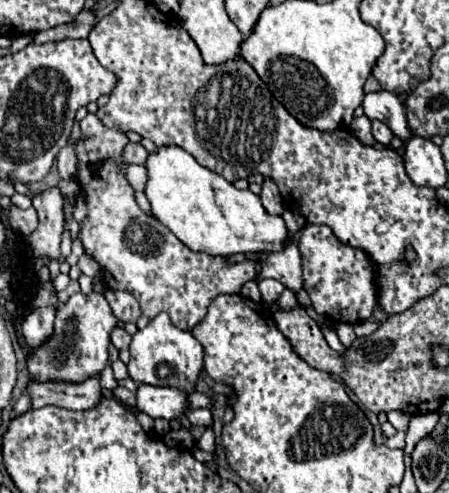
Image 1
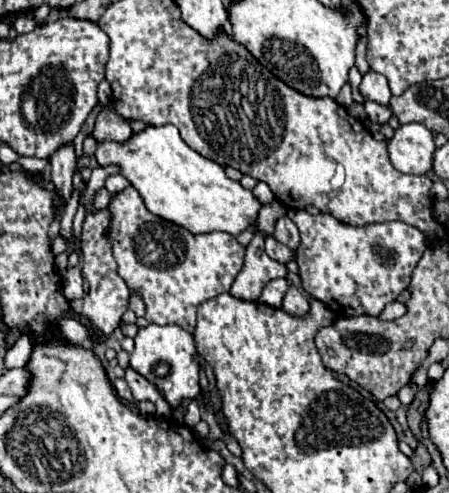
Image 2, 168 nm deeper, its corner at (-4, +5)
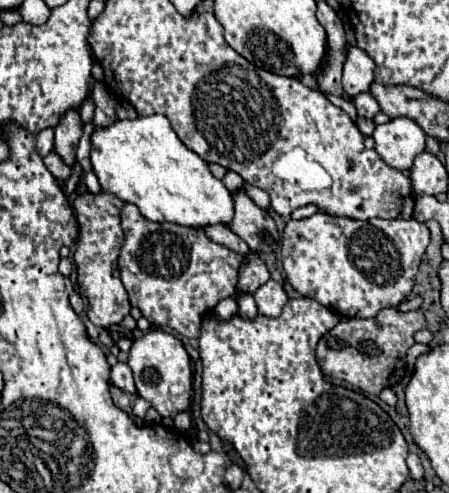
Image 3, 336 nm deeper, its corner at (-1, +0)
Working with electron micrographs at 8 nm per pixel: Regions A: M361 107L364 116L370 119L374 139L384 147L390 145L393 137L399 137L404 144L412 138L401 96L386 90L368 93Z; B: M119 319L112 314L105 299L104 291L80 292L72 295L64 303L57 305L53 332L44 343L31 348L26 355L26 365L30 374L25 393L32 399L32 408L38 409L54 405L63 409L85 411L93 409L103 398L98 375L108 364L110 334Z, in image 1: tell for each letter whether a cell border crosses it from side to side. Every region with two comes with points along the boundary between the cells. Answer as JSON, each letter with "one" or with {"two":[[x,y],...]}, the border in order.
{"A":{"two":[[371,122],[374,119],[381,120],[395,136]]},"B":{"two":[[96,377],[90,376],[80,382],[64,382],[61,380],[30,382]]}}

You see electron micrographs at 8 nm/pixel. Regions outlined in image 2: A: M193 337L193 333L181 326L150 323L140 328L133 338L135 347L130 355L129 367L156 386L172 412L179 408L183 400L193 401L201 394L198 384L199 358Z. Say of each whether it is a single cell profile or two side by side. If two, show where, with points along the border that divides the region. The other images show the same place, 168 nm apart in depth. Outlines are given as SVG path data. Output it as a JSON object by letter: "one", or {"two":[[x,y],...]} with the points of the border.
{"A":"one"}

